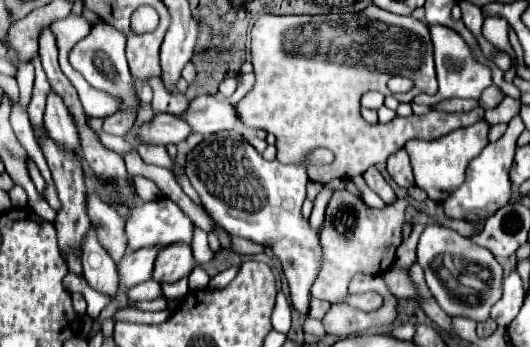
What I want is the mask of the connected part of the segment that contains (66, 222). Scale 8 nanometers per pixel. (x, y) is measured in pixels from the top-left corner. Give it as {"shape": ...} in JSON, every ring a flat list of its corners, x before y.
{"shape":[[48,137,40,143,40,149,42,153,46,155,46,161,48,161,48,167,52,171,52,179,56,183,56,189,58,189,58,195,60,195,60,201,62,201,62,209,58,211,56,215,56,221,54,221,54,227,58,231,58,245,60,249,68,255,68,269,74,271,74,273,82,273,82,265,78,259,72,257,70,249,74,245,82,245,82,239,90,227,90,219,88,219,88,213,86,213,86,185,84,185,84,175,82,175,82,159,78,155,68,155,64,153,62,149,58,149,58,145,54,145,54,141,50,141]]}

